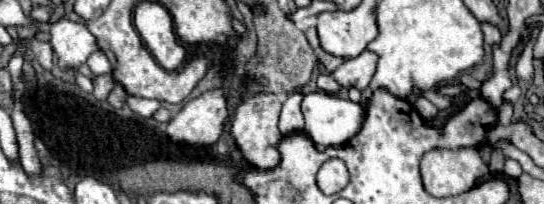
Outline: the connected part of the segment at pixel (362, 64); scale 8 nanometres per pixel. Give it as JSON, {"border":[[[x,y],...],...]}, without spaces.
{"border":[[[363,50],[359,56],[355,58],[347,58],[339,70],[333,72],[333,78],[345,86],[345,88],[359,88],[359,90],[365,90],[375,74],[375,68],[377,68],[377,60],[379,56],[371,50]]]}

